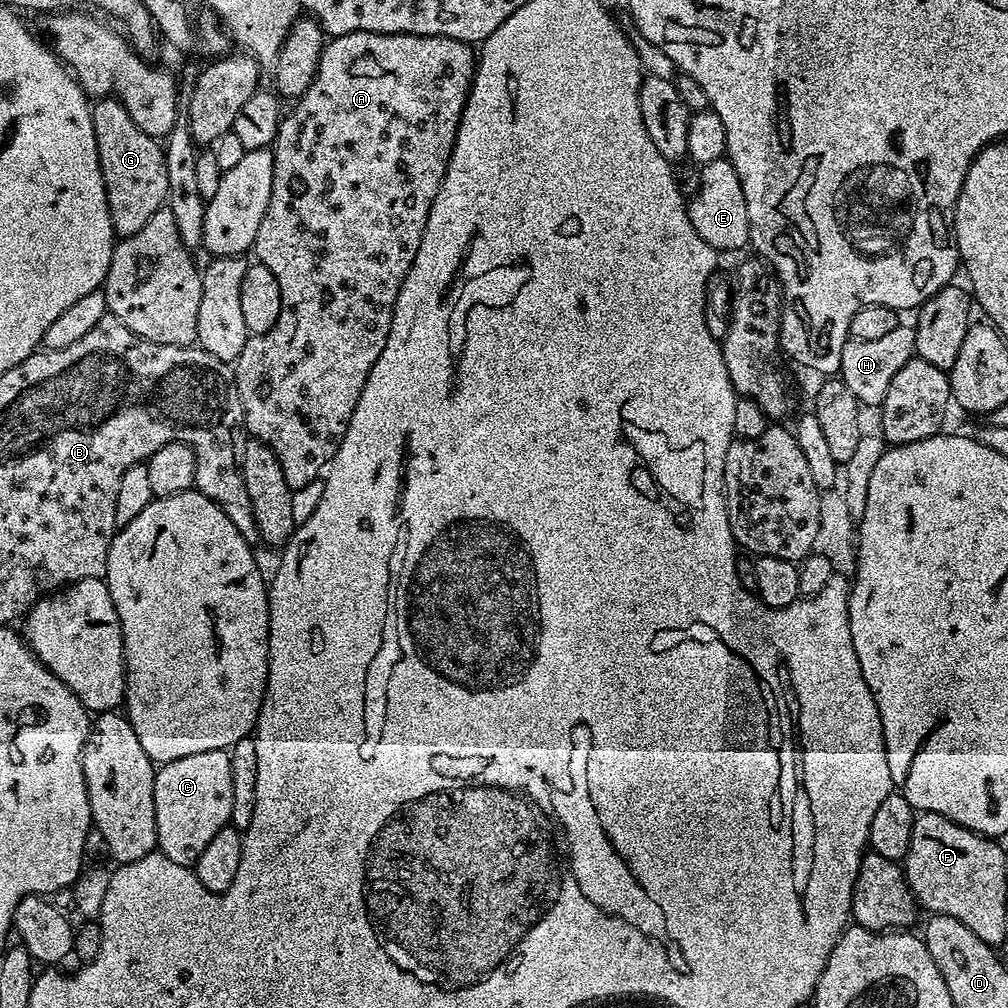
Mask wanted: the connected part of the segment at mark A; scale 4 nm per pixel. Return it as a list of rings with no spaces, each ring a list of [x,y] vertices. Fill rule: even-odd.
[[[351,32],[337,36],[325,43],[316,76],[304,95],[295,101],[296,109],[280,121],[280,130],[274,141],[274,186],[270,190],[270,206],[262,218],[262,226],[258,226],[254,253],[255,259],[265,264],[274,278],[278,278],[282,307],[278,320],[269,332],[261,336],[249,335],[241,344],[234,362],[234,383],[236,393],[240,395],[247,435],[271,448],[288,487],[293,490],[317,479],[331,465],[348,429],[348,419],[354,414],[362,386],[374,362],[378,362],[382,346],[386,346],[398,290],[414,262],[414,254],[418,254],[430,206],[442,186],[442,178],[452,157],[452,147],[456,145],[456,132],[460,128],[460,116],[464,112],[468,92],[472,89],[477,59],[473,45],[449,36],[411,36],[405,32]]]

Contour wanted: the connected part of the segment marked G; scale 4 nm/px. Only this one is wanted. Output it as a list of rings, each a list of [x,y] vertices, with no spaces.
[[[101,97],[92,104],[92,121],[113,233],[120,238],[132,236],[167,201],[165,149],[155,137],[138,129],[124,104],[115,97]]]

